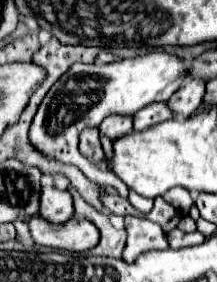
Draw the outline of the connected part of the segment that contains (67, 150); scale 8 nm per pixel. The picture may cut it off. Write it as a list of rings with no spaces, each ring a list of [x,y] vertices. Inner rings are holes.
[[[146,52],[110,64],[72,64],[42,100],[30,126],[30,140],[42,154],[78,166],[90,180],[114,187],[120,196],[127,198],[129,188],[126,184],[109,169],[94,164],[78,152],[80,132],[86,126],[100,126],[110,114],[136,114],[152,102],[166,102],[188,78],[184,60],[168,52]]]

